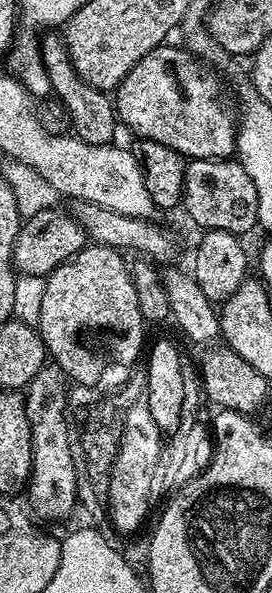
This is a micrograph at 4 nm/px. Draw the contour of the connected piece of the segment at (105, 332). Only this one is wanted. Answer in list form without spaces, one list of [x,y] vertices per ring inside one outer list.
[[[92,244],[86,246],[81,252],[73,258],[67,260],[62,266],[58,266],[46,278],[45,293],[42,295],[41,316],[38,323],[38,331],[44,340],[44,347],[47,355],[55,362],[58,367],[68,377],[69,381],[85,384],[85,389],[92,390],[95,384],[100,384],[103,380],[116,380],[119,376],[124,376],[128,372],[128,367],[135,362],[140,356],[140,347],[144,344],[144,328],[146,322],[142,318],[142,310],[138,310],[138,290],[134,290],[134,282],[132,281],[132,273],[130,271],[129,261],[123,260],[121,253],[114,248],[107,248],[104,244]]]

